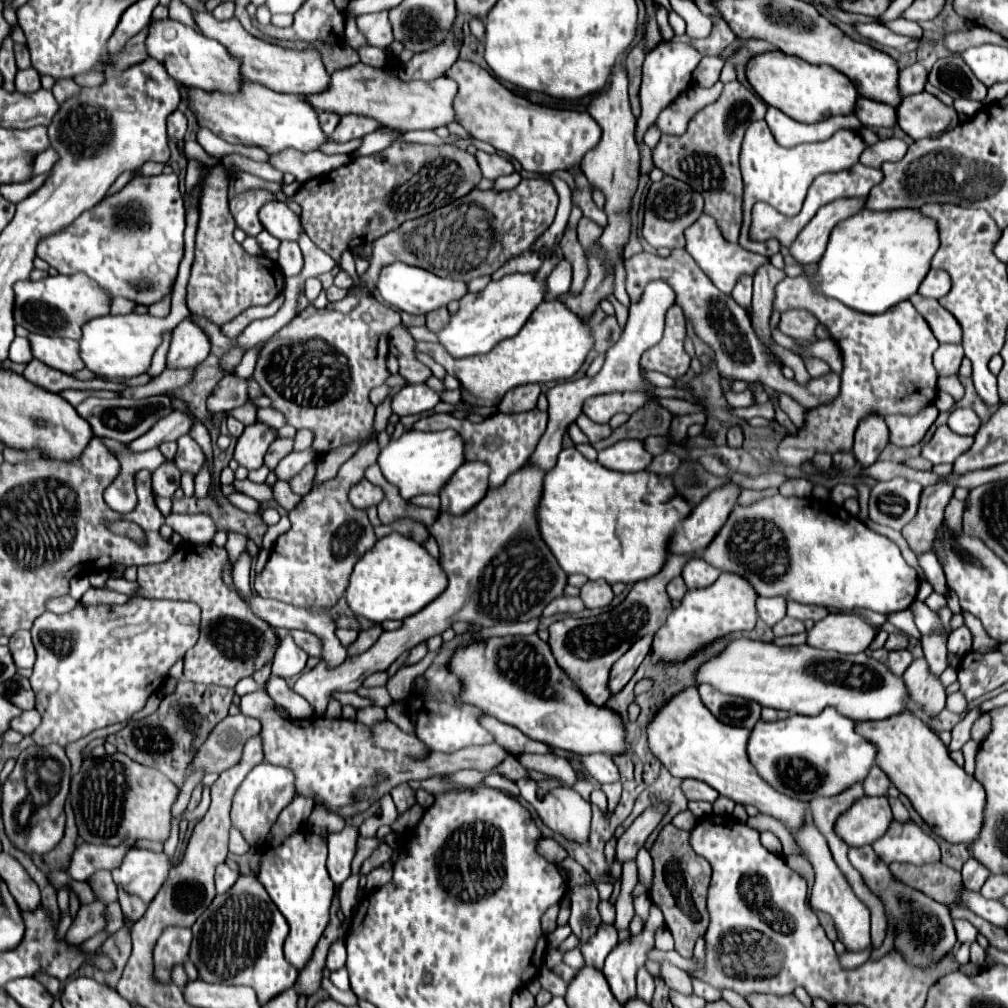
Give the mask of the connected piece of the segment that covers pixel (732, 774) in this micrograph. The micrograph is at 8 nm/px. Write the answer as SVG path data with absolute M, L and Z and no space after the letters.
M696 685L682 689L676 693L676 697L670 697L664 707L658 709L658 717L648 723L648 747L674 777L704 781L720 795L742 805L754 805L760 813L780 819L788 831L794 831L802 823L802 809L806 809L806 805L778 793L760 779L746 755L748 737L748 729L730 727L716 721L716 717L712 717L712 713L708 713L706 705L700 701Z

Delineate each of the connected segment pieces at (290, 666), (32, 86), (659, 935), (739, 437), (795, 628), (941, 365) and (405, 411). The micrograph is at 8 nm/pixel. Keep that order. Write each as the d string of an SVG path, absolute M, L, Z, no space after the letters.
M284 637L280 641L280 647L272 663L272 675L282 677L282 679L296 677L304 671L306 661L308 661L308 655L292 641L292 637Z
M24 69L24 71L18 71L16 75L16 91L20 93L32 93L32 91L38 91L40 89L40 75L36 73L36 69Z
M660 927L660 929L656 931L656 947L662 949L662 951L672 951L672 949L674 949L674 939L672 939L672 935L668 933L668 929Z
M732 425L728 429L728 445L730 447L740 447L744 441L744 433L742 433L742 427L740 425Z
M784 617L780 623L776 623L776 627L772 627L776 637L782 637L782 635L794 635L794 633L802 633L806 631L804 623L798 621L798 619L792 619L792 617Z
M940 345L934 353L934 367L940 377L958 373L960 361L964 357L962 345Z
M408 385L396 393L396 399L392 399L392 411L400 417L404 415L420 415L424 411L434 409L434 405L440 403L440 397L436 391L432 391L428 385Z

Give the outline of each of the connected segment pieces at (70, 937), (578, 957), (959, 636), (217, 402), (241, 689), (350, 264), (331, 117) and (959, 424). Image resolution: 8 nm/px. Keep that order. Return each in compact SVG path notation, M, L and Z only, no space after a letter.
M102 901L82 905L74 917L72 927L66 933L66 941L70 945L80 945L86 939L94 937L98 931L102 931L104 927L106 927L106 905Z
M572 949L572 951L566 951L564 953L564 959L562 959L566 965L570 965L572 969L582 969L584 967L584 957L580 953L580 949Z
M962 625L960 629L952 631L948 637L948 651L956 653L956 655L964 655L972 651L972 633L966 625Z
M224 375L220 385L208 397L208 413L228 413L248 401L248 379L240 379L236 375Z
M248 677L248 679L242 679L236 687L234 687L234 691L236 691L236 695L246 695L246 693L252 693L252 691L256 691L256 689L266 689L266 683L264 685L258 685L252 677Z
M346 250L340 260L339 266L346 271L353 279L354 286L360 285L360 277L355 268L355 260L350 250Z
M320 113L320 127L322 127L324 133L328 133L328 135L336 129L338 121L340 121L340 117L338 117L336 113Z
M954 409L948 419L948 427L960 435L974 435L980 425L982 421L972 409Z

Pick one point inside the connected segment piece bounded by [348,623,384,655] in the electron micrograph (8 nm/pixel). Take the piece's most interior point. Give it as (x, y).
(368, 638)

